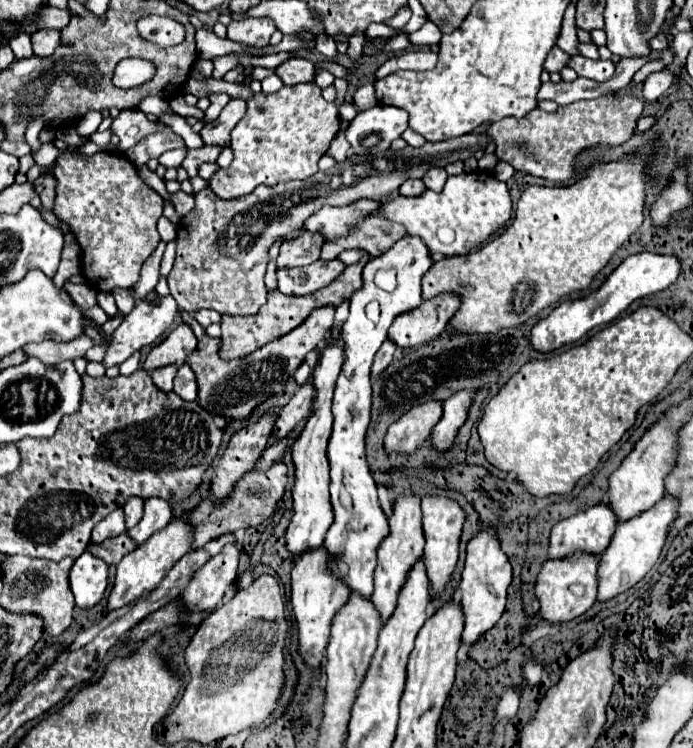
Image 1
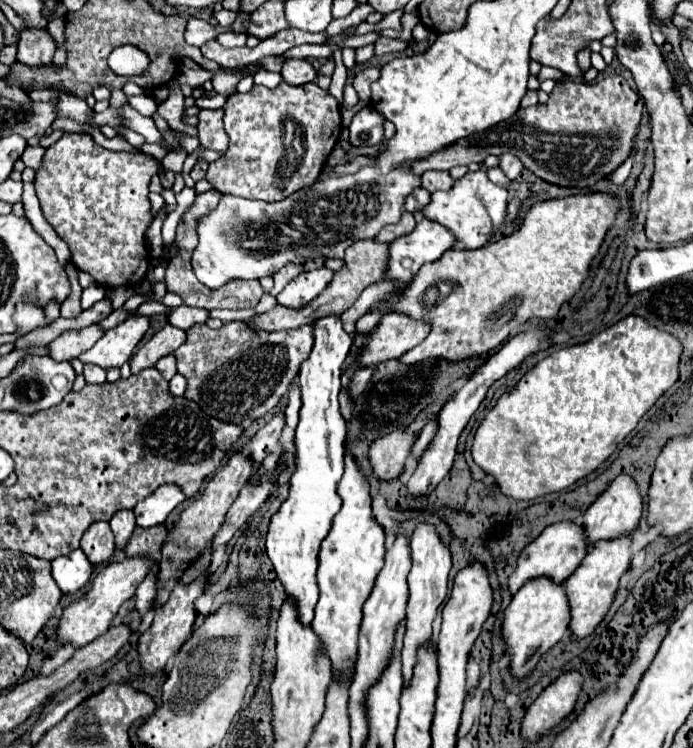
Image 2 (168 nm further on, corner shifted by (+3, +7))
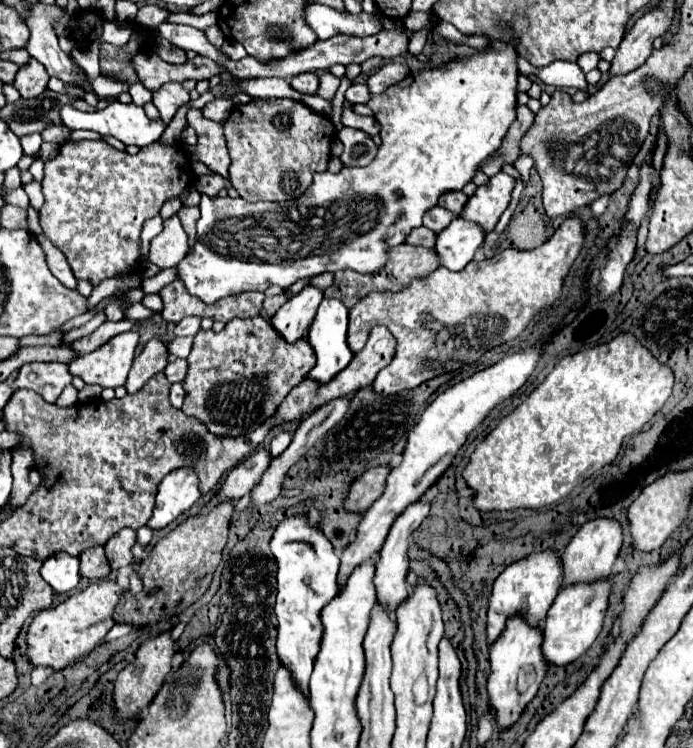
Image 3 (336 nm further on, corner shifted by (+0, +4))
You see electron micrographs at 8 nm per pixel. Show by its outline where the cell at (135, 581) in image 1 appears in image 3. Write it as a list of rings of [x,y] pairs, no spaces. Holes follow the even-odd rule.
[[[94,581],[88,589],[72,593],[58,605],[40,611],[26,633],[26,655],[34,667],[52,667],[62,671],[72,663],[86,657],[112,629],[112,609],[118,605],[118,597],[124,589],[116,581]]]

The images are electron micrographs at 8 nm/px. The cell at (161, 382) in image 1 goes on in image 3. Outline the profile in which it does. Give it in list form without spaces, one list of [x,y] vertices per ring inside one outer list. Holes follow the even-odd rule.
[[[172,359],[172,361],[168,361],[168,365],[164,369],[170,383],[182,383],[186,379],[186,371],[188,371],[186,359]]]

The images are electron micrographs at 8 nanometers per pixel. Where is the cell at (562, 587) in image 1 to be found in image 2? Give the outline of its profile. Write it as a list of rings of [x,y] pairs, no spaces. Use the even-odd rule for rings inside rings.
[[[537,576],[519,588],[513,602],[507,606],[503,620],[503,638],[511,654],[511,670],[515,676],[527,676],[535,668],[541,654],[569,634],[569,612],[571,606],[563,582],[555,582],[549,576]]]

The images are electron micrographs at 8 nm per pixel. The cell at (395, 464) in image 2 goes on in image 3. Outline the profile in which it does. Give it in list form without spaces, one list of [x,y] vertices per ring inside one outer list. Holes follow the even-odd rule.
[[[388,467],[368,469],[360,479],[356,479],[356,483],[352,483],[342,507],[352,513],[364,513],[380,497],[380,493],[384,493],[388,473]]]

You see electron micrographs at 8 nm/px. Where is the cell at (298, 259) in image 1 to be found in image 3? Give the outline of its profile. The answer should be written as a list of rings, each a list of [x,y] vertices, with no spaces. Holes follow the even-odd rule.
[[[284,293],[278,295],[278,297],[268,297],[268,299],[264,301],[264,317],[270,319],[284,303],[286,303],[286,295],[284,295]]]

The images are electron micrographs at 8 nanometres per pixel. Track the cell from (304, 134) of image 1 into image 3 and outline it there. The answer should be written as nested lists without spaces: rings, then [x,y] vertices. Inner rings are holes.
[[[252,99],[246,105],[236,105],[234,107],[232,115],[224,123],[224,137],[226,137],[228,153],[230,153],[230,159],[232,159],[232,165],[230,165],[230,183],[240,193],[240,197],[250,201],[250,203],[256,203],[256,201],[286,201],[286,199],[300,197],[310,187],[314,173],[326,171],[326,165],[328,165],[328,159],[330,159],[330,145],[332,145],[332,141],[336,137],[336,129],[334,129],[330,119],[326,119],[326,117],[322,117],[318,113],[312,113],[308,107],[304,107],[302,103],[296,103],[292,99]]]

